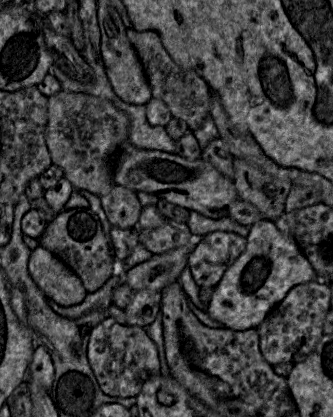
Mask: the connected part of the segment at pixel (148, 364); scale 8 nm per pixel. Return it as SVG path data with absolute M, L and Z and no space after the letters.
M108 316L92 330L87 357L100 389L111 397L137 397L144 383L160 374L157 347L145 329L121 325Z

